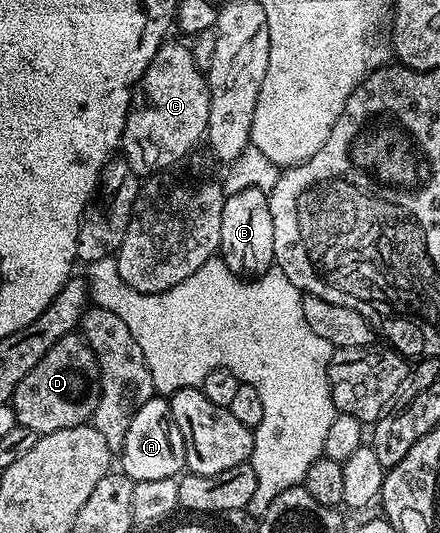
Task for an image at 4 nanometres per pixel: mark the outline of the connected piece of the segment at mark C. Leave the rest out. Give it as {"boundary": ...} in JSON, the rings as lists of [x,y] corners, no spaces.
{"boundary":[[[164,40],[157,56],[147,66],[137,87],[127,127],[121,139],[125,157],[136,174],[163,172],[179,162],[198,142],[204,141],[209,120],[211,90],[207,87],[204,71],[193,60],[186,41]]]}

